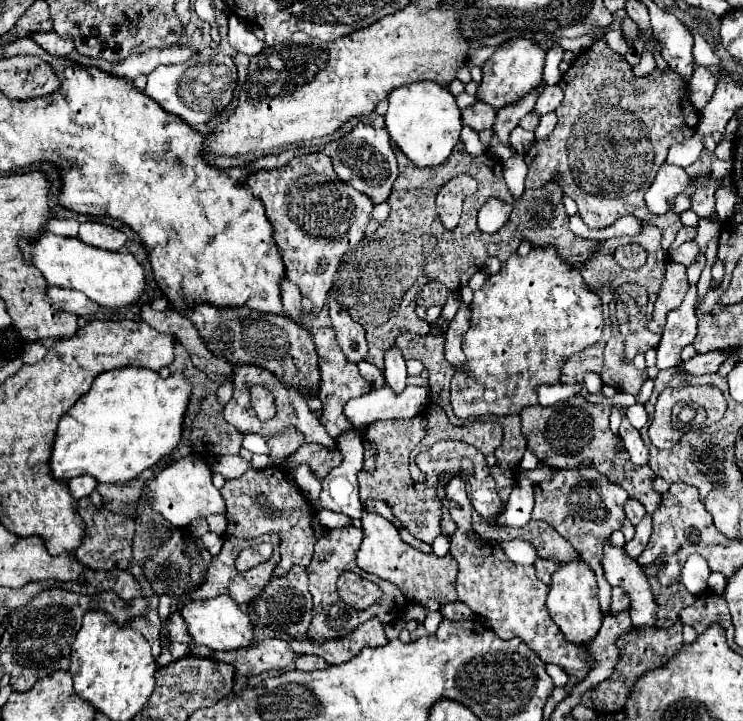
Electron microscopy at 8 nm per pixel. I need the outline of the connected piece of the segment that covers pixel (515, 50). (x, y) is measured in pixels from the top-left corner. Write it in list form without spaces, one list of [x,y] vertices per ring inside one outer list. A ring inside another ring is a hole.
[[[512,37],[512,41],[502,43],[494,51],[494,55],[484,63],[484,67],[482,67],[484,77],[482,77],[476,97],[484,103],[490,103],[496,109],[500,109],[512,101],[518,101],[522,95],[526,95],[540,83],[544,57],[546,57],[546,51],[542,49],[542,45],[538,41],[532,41],[526,37]]]

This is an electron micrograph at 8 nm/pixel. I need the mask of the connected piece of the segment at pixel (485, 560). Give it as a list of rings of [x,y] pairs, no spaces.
[[[460,477],[450,479],[450,483],[446,485],[446,495],[448,499],[454,501],[450,515],[458,525],[456,533],[450,537],[449,551],[458,561],[458,581],[456,581],[458,599],[466,603],[474,613],[482,615],[500,639],[520,637],[532,651],[536,651],[542,657],[544,663],[556,663],[568,675],[574,675],[578,681],[582,681],[590,669],[586,647],[568,643],[558,625],[552,621],[544,601],[546,599],[544,593],[548,593],[550,587],[536,577],[534,565],[518,565],[510,561],[496,543],[492,543],[490,547],[490,543],[476,545],[466,539],[466,531],[472,529],[470,527],[472,505],[466,493],[466,483]]]

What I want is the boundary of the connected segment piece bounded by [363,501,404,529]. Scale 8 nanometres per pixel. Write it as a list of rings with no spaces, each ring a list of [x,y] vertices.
[[[366,501],[363,505],[365,509],[368,509],[368,511],[380,513],[380,515],[388,519],[390,523],[394,523],[398,529],[404,529],[404,525],[402,525],[402,523],[396,519],[396,517],[392,514],[392,510],[390,509],[389,505],[384,503],[384,501]]]

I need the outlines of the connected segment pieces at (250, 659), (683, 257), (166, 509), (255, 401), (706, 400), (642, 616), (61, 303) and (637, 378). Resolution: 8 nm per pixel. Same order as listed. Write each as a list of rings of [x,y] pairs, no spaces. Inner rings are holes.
[[[264,639],[260,643],[254,643],[248,649],[238,649],[238,651],[218,651],[214,655],[216,661],[230,663],[236,669],[236,675],[252,677],[254,673],[260,675],[268,669],[286,669],[294,661],[294,651],[292,647],[282,641],[282,639]]]
[[[686,241],[686,243],[682,243],[678,249],[670,249],[670,251],[668,251],[668,257],[670,257],[672,261],[684,265],[684,267],[688,267],[688,265],[696,259],[696,255],[698,255],[698,245],[696,245],[694,241]]]
[[[196,455],[182,457],[176,463],[164,467],[158,473],[158,477],[148,481],[146,485],[148,485],[148,495],[152,497],[152,509],[162,513],[174,527],[188,527],[190,521],[214,513],[226,515],[226,501],[220,495],[220,491],[212,485],[210,469]]]
[[[252,385],[250,401],[252,401],[252,407],[254,407],[256,415],[262,421],[268,421],[268,419],[274,417],[274,411],[276,411],[274,409],[274,397],[266,389],[262,389],[262,385]]]
[[[696,385],[696,387],[686,387],[676,393],[676,399],[692,399],[692,403],[702,405],[708,413],[706,423],[716,423],[722,419],[726,411],[726,399],[720,389],[712,385]]]
[[[608,539],[604,541],[602,555],[602,569],[608,583],[622,587],[632,599],[630,617],[634,627],[654,627],[656,603],[640,565],[624,553],[624,547],[616,547]]]
[[[48,287],[46,295],[50,299],[50,303],[56,305],[58,311],[66,311],[66,313],[74,313],[74,315],[90,315],[98,309],[98,305],[94,301],[90,301],[84,293],[80,291],[72,291],[72,289],[62,289],[62,287]]]
[[[618,327],[604,349],[604,369],[600,371],[600,379],[624,393],[638,393],[648,379],[646,371],[638,371],[632,363],[624,363],[624,337]]]

